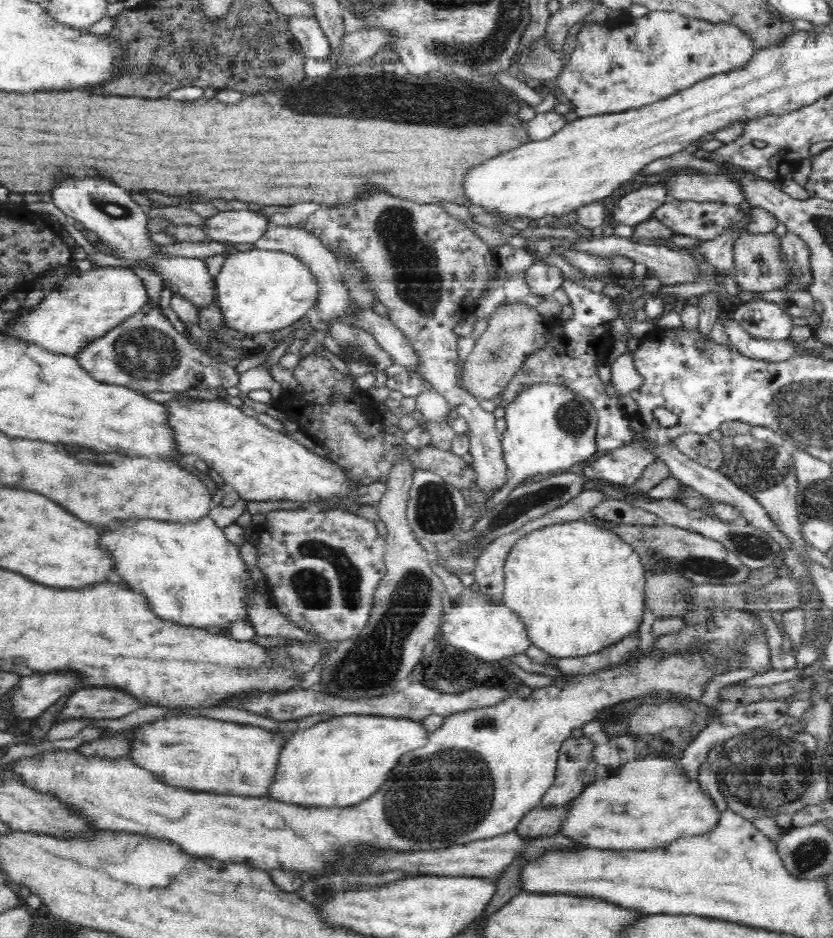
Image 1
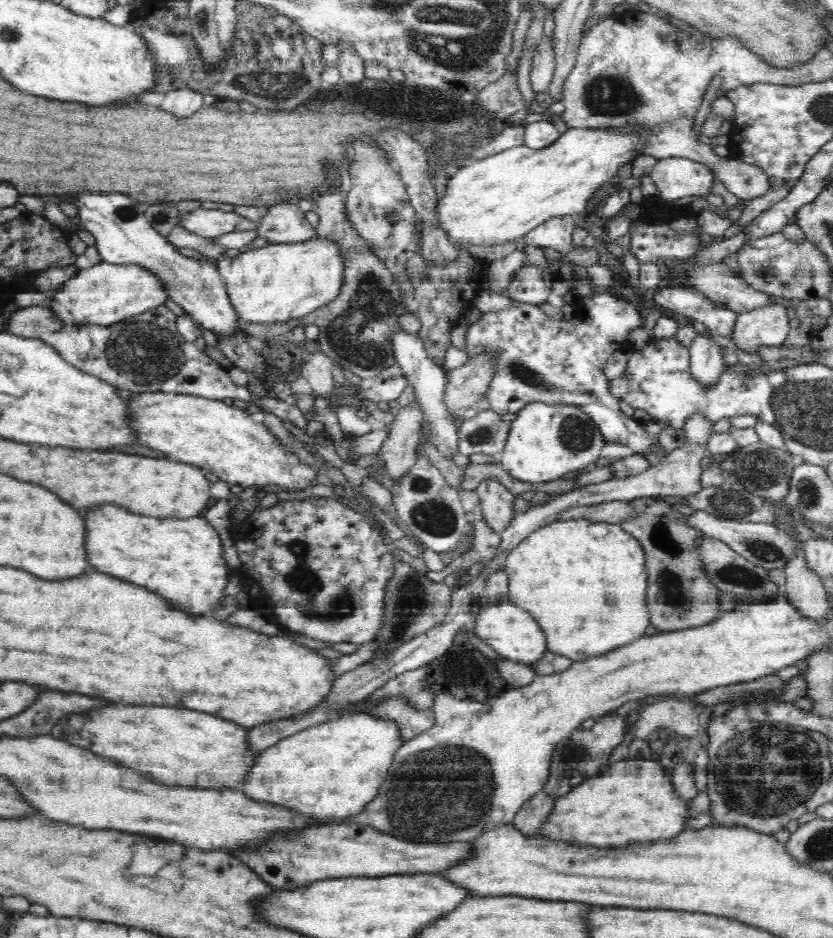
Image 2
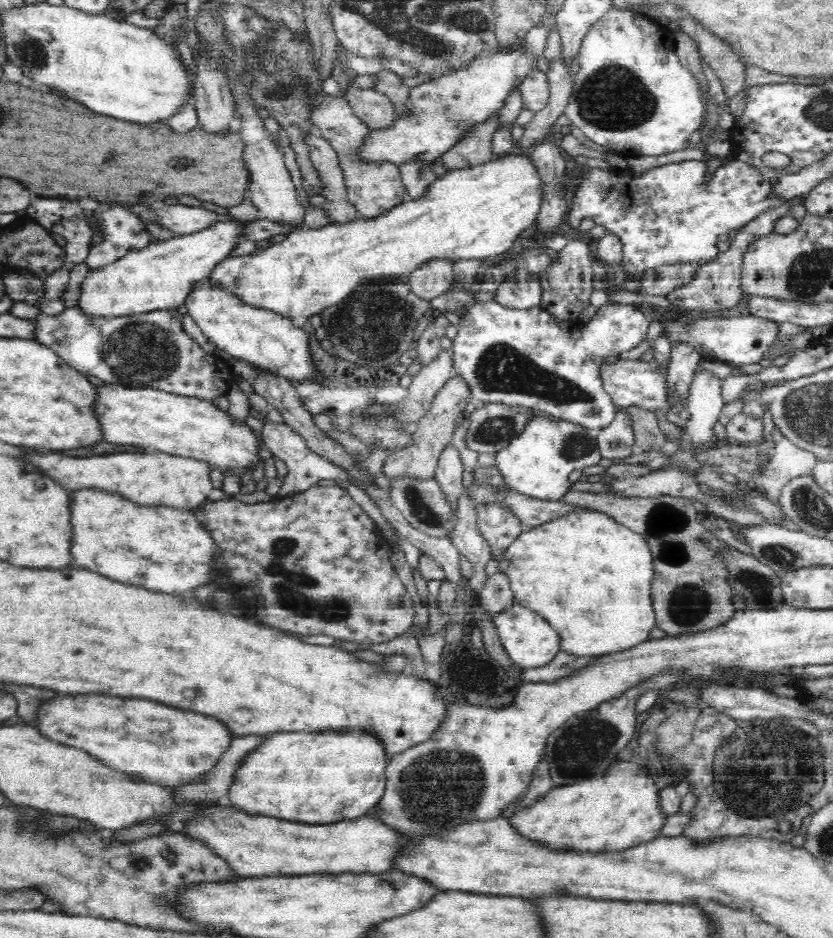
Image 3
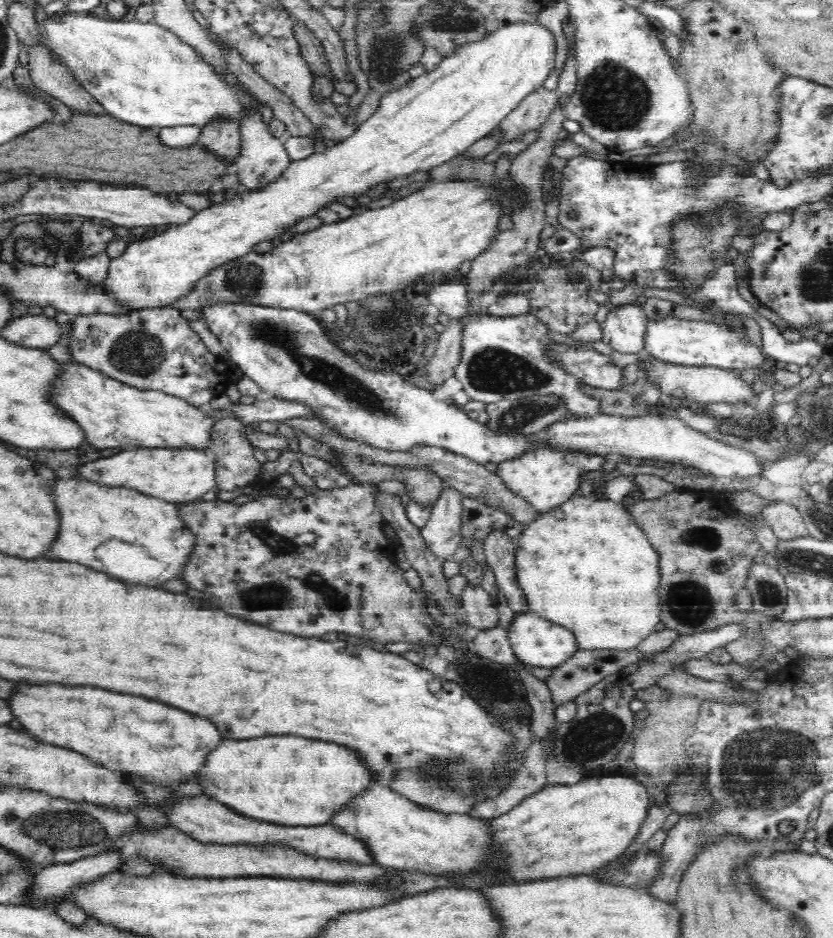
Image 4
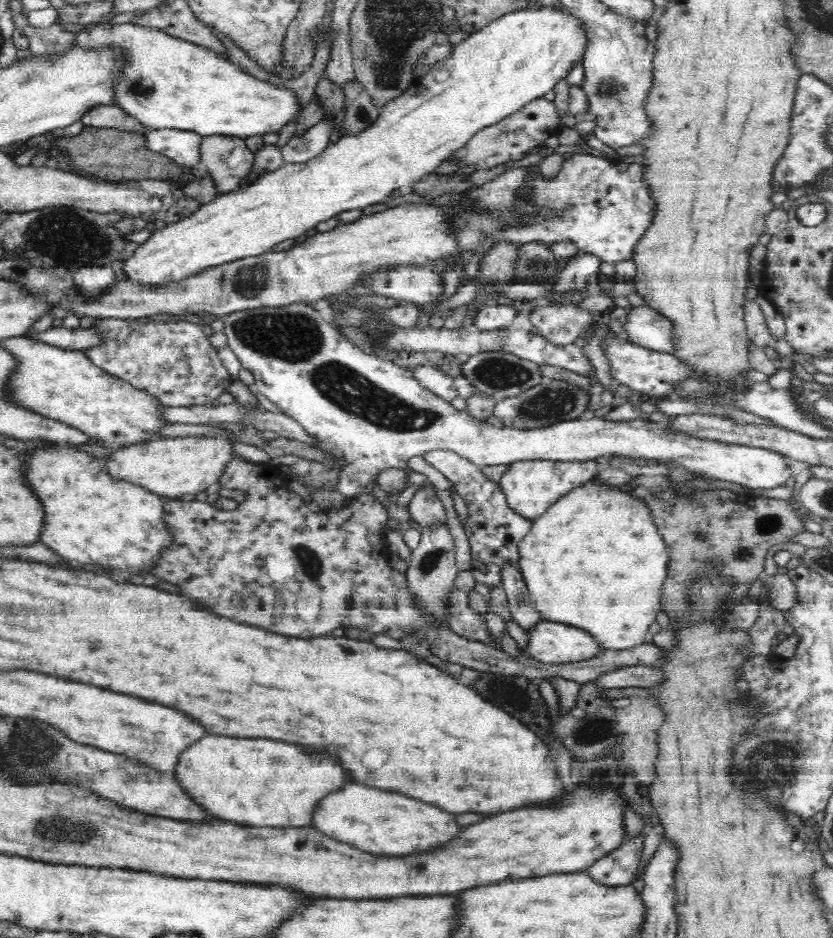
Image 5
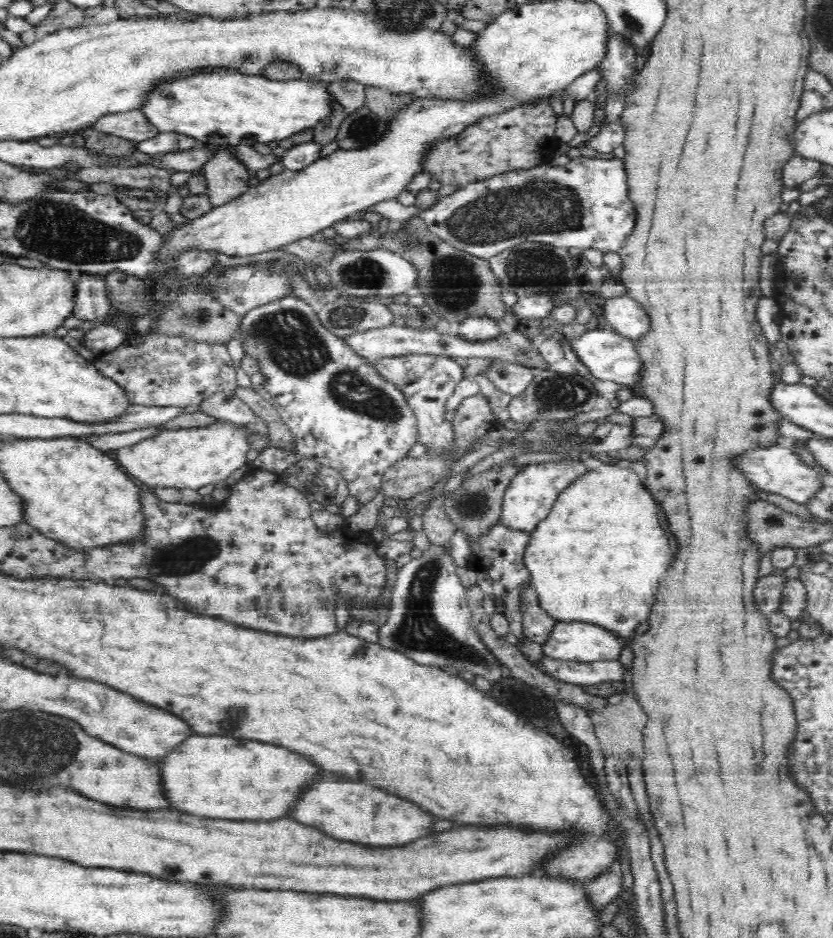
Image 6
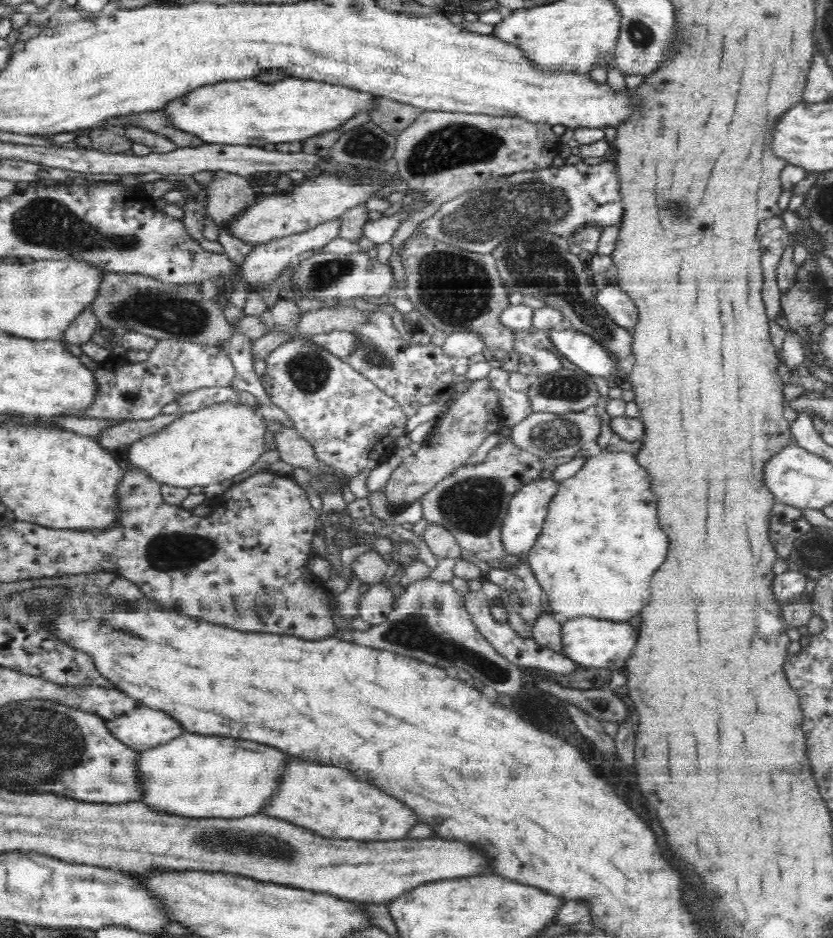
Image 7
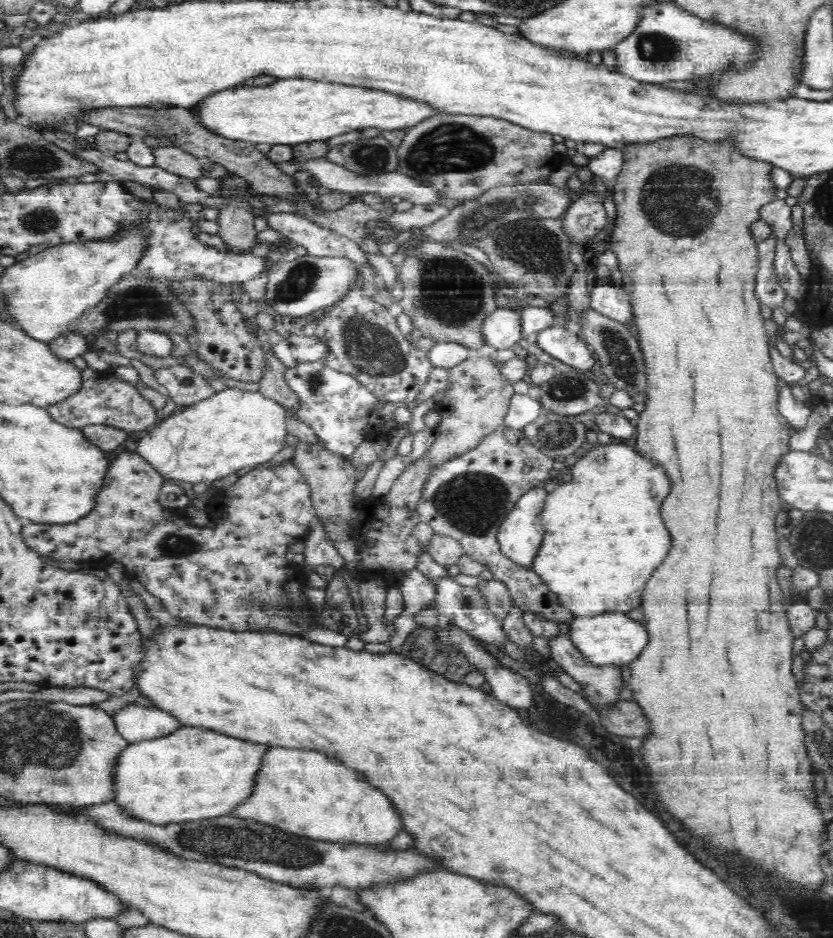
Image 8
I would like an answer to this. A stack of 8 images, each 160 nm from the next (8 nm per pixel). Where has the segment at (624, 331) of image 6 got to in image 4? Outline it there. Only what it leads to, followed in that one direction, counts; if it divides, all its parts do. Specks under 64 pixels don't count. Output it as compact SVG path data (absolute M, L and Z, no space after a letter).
M667 317L659 321L648 320L646 322L644 351L655 356L656 359L664 359L666 362L675 364L702 365L740 371L760 366L766 360L766 354L763 352L763 349L751 344L742 329L730 328L726 324L717 324L711 321L689 321L678 319L677 317Z

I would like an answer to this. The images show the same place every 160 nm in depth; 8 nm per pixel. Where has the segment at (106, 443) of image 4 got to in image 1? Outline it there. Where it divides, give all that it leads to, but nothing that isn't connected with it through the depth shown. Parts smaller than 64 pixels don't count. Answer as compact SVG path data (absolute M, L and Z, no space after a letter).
M226 401L168 402L168 424L174 435L178 454L196 454L232 486L244 500L290 500L302 504L316 504L326 500L340 500L360 485L346 477L342 467L326 457L306 449L281 432L267 428L261 418L247 416Z

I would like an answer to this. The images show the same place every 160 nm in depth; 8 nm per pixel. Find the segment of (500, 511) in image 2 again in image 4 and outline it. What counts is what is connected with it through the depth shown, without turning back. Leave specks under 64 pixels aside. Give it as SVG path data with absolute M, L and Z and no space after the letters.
M502 527L492 529L483 540L487 566L492 569L500 592L506 597L508 607L515 612L516 616L520 616L529 608L524 591L517 583L516 547L515 541Z

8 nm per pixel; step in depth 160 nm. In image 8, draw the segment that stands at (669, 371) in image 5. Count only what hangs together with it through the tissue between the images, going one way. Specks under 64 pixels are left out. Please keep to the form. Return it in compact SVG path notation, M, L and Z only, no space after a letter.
M560 324L542 328L533 340L544 352L570 365L573 370L588 372L594 366L595 361L585 339Z

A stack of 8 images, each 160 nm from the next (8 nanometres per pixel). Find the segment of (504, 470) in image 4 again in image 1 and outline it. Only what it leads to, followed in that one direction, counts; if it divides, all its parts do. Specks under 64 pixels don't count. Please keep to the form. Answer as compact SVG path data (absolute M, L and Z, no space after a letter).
M535 383L521 392L514 402L504 407L506 431L500 434L503 457L508 470L513 473L491 501L483 501L484 511L477 512L477 520L483 514L504 501L511 491L522 484L528 476L551 474L568 470L575 463L582 463L597 451L597 413L592 403L574 394L569 387L557 383Z

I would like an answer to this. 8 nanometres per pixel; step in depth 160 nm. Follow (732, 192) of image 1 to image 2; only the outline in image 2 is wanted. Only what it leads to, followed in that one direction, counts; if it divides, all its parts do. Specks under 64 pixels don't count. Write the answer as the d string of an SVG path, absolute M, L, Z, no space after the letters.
M686 158L660 159L649 172L658 186L656 200L664 200L666 208L672 200L682 198L712 198L710 190L714 186L714 174L706 165Z

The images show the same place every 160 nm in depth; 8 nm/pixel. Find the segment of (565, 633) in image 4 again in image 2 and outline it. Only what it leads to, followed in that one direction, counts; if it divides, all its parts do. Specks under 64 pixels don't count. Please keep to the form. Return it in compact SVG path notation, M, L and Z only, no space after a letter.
M509 601L500 602L498 605L485 602L469 628L474 632L474 636L496 651L499 657L510 661L533 666L536 660L542 658L544 652L548 652L546 636L538 621L527 610Z

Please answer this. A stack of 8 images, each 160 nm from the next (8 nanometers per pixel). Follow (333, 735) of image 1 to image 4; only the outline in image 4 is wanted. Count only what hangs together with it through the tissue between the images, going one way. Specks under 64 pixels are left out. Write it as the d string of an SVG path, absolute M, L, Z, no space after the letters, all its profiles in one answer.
M262 736L254 740L222 740L222 744L208 756L200 780L206 788L206 796L234 808L236 812L276 822L284 826L318 826L328 824L336 812L342 812L356 796L372 784L370 770L350 752L334 742L302 740L298 736Z

